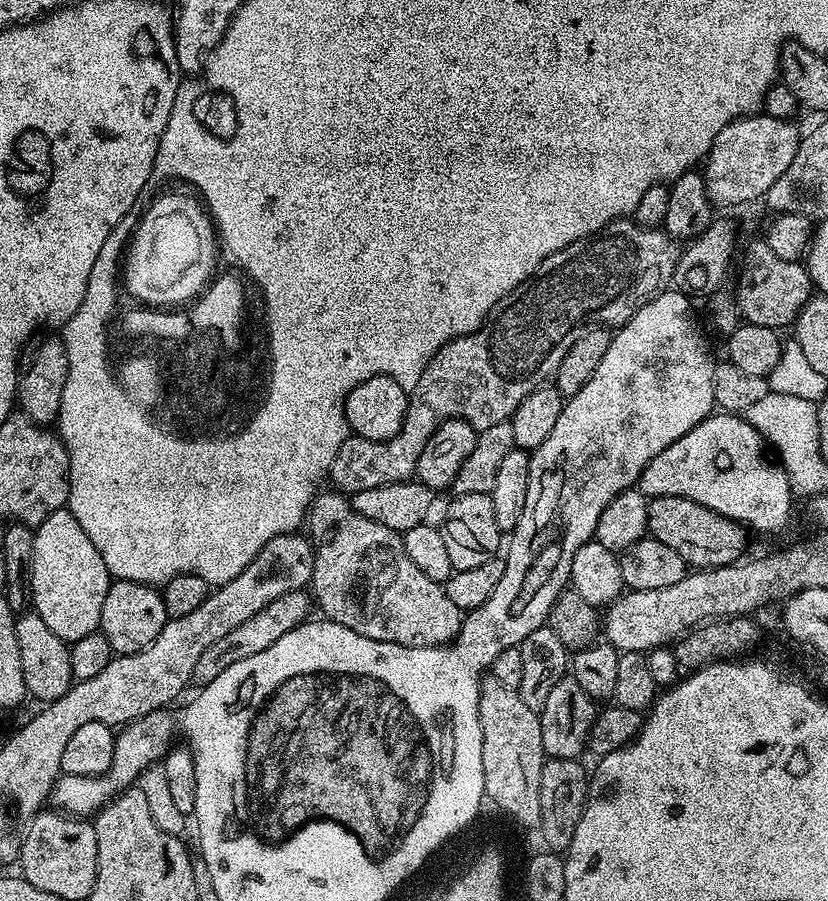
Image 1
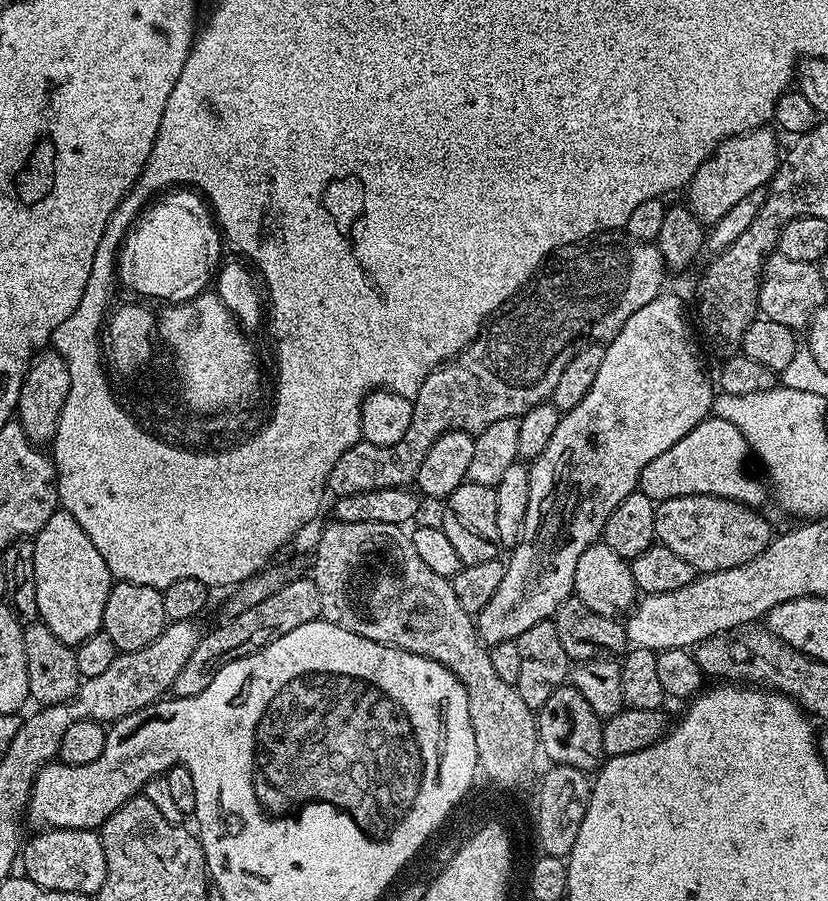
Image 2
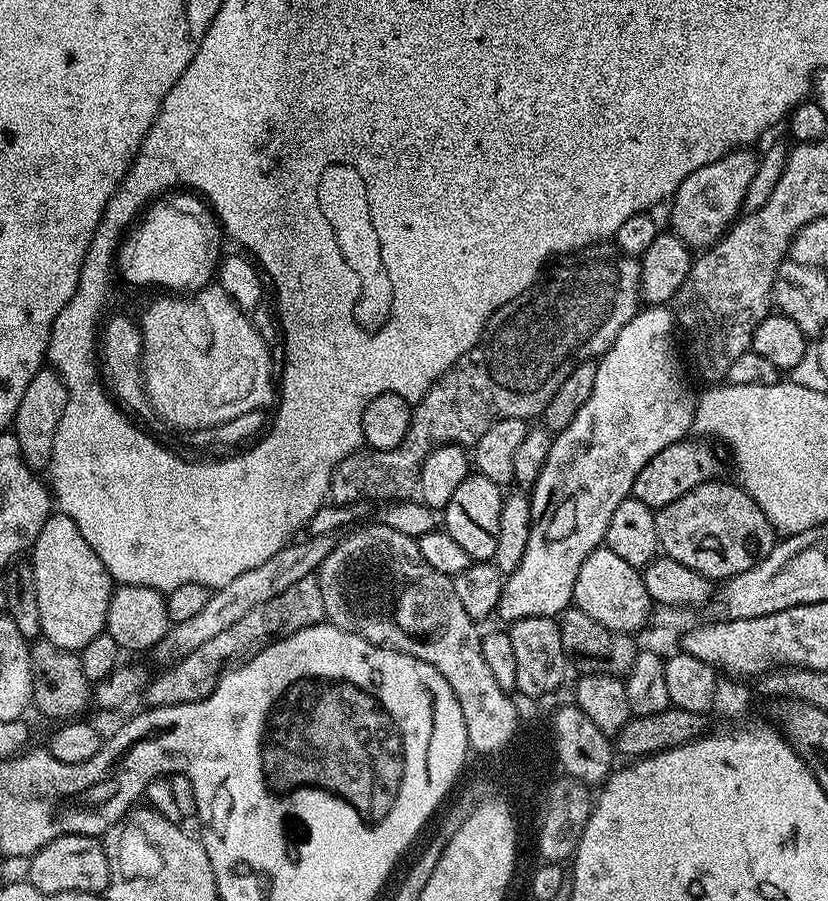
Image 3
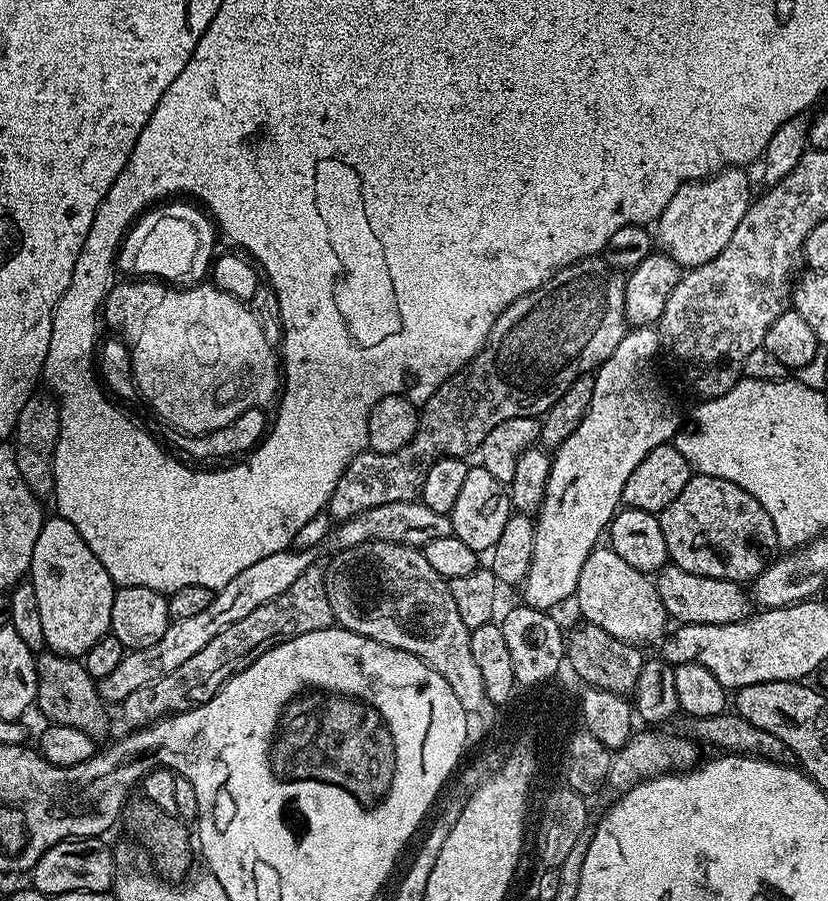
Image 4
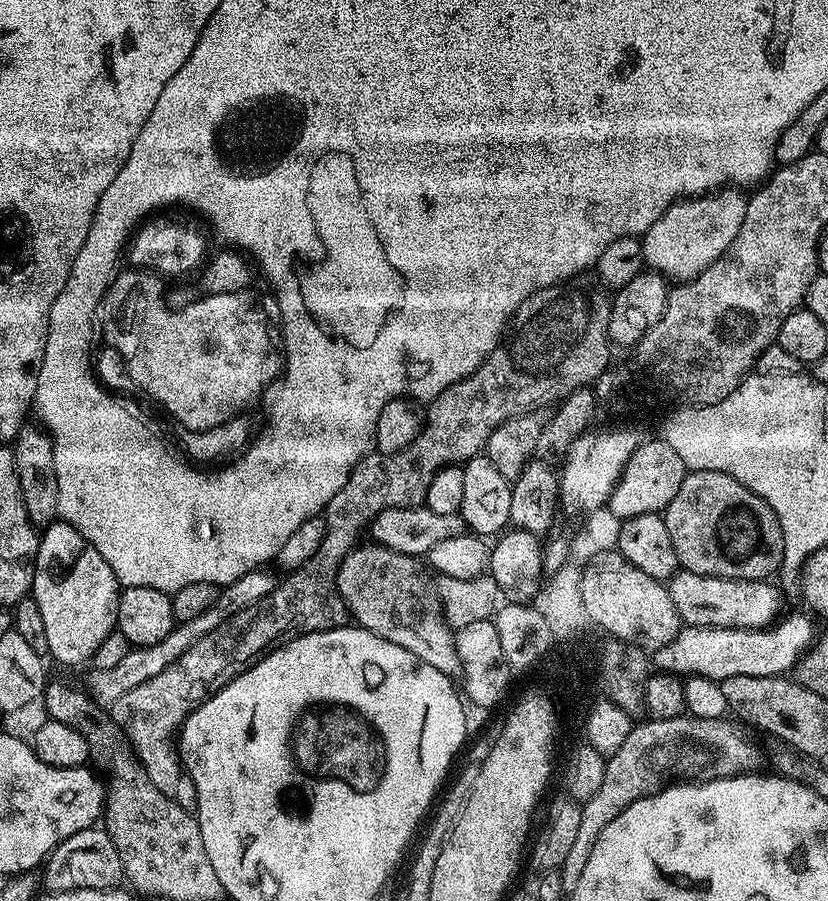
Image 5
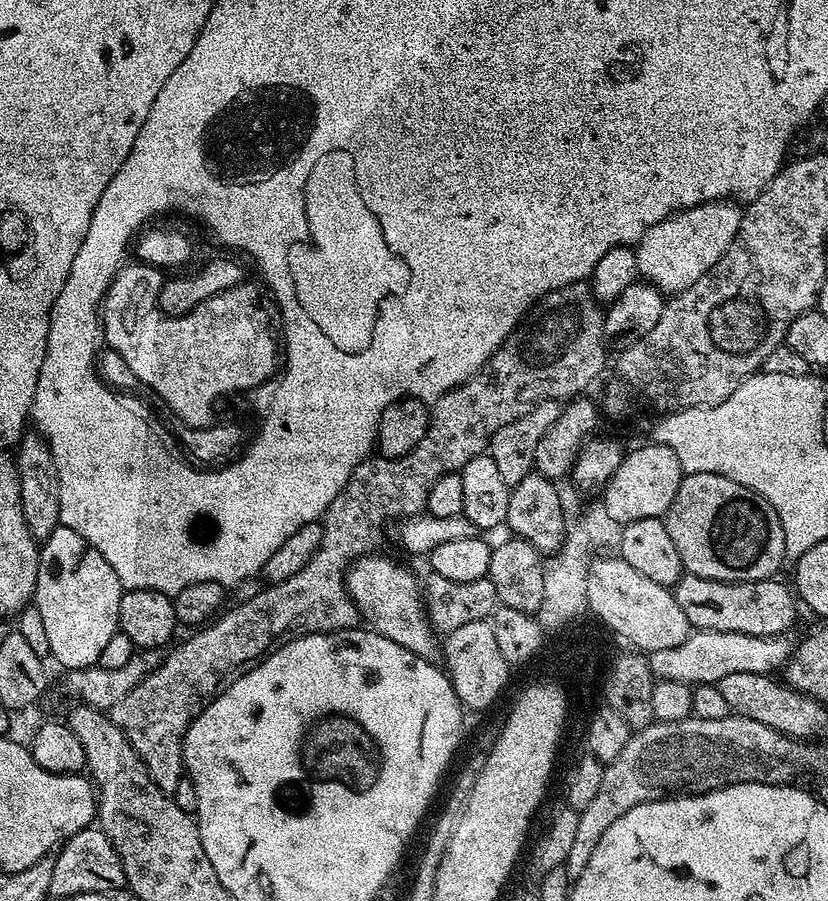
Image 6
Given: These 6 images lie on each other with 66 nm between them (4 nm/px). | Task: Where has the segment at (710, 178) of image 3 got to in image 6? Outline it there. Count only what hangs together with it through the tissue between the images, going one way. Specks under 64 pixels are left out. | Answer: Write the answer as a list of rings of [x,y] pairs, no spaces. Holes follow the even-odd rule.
[[[728,198],[685,208],[683,212],[673,212],[662,222],[650,226],[635,245],[637,273],[665,294],[675,294],[694,286],[694,282],[698,282],[698,278],[702,278],[702,274],[716,265],[726,254],[726,250],[730,250],[730,242],[734,242],[734,234],[738,234],[738,226],[743,217],[741,205]]]

